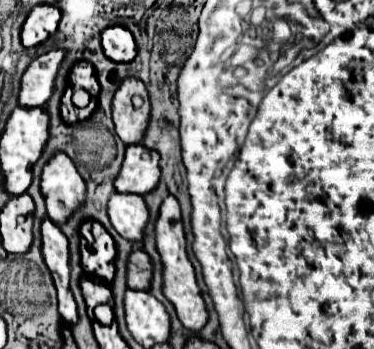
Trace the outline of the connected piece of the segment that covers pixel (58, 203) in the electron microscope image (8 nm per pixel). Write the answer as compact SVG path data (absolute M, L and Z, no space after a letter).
M55 153L41 171L41 193L45 197L47 217L53 223L65 223L69 215L85 201L85 181L65 153Z

